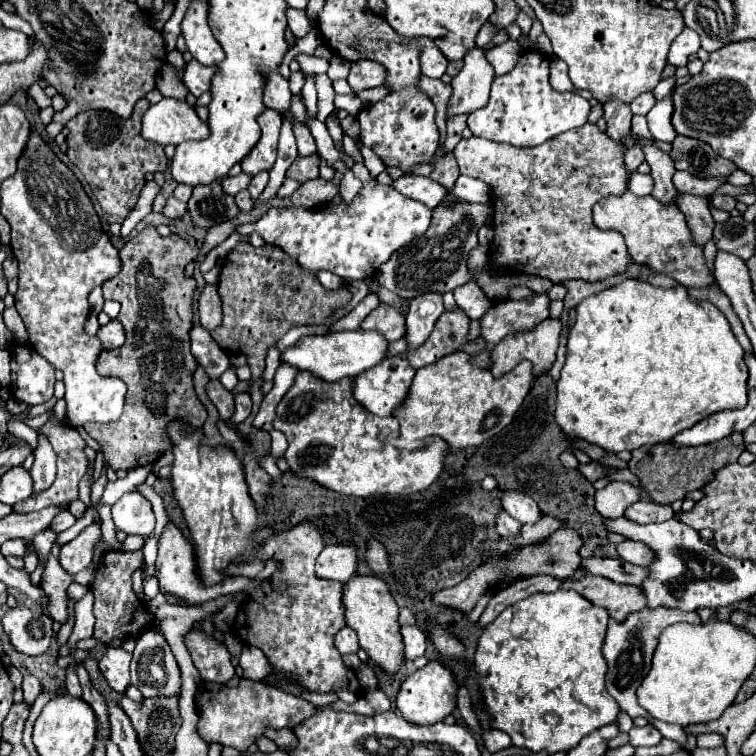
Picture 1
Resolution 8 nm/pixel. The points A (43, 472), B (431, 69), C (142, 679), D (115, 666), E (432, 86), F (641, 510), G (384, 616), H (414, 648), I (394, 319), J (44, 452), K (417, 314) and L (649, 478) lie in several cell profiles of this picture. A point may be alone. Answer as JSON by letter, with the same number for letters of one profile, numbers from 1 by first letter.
{"A":1,"B":2,"C":3,"D":4,"E":5,"F":6,"G":7,"H":8,"I":9,"J":1,"K":10,"L":11}

